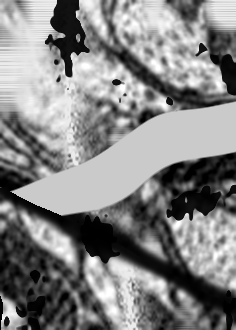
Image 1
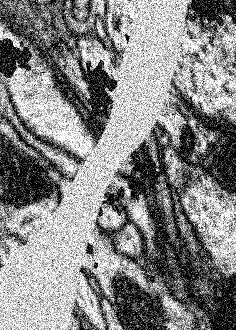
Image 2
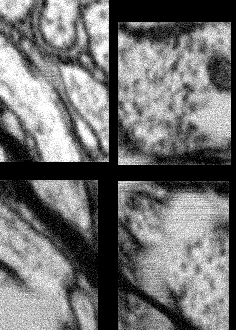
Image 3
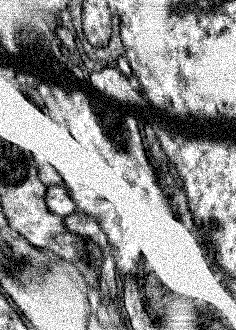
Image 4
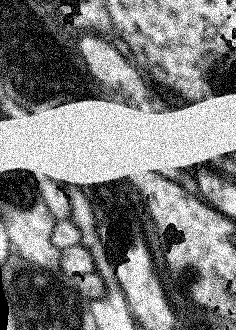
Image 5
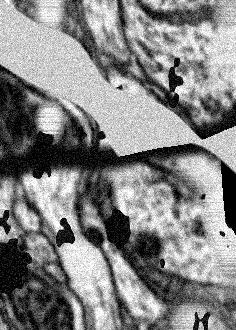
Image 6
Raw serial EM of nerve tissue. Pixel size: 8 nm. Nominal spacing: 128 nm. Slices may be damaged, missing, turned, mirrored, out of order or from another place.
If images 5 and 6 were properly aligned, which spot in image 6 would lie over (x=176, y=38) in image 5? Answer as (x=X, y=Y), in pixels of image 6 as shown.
(x=195, y=75)

